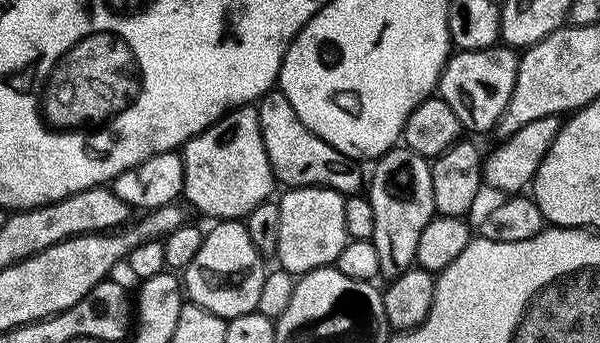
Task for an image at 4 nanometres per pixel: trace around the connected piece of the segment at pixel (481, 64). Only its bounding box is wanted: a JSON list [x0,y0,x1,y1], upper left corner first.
[438,46,520,133]

